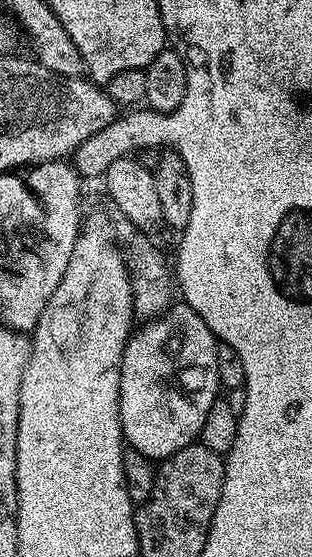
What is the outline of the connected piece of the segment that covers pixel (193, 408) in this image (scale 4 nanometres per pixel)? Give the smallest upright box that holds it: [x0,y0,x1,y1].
[119,301,221,461]

